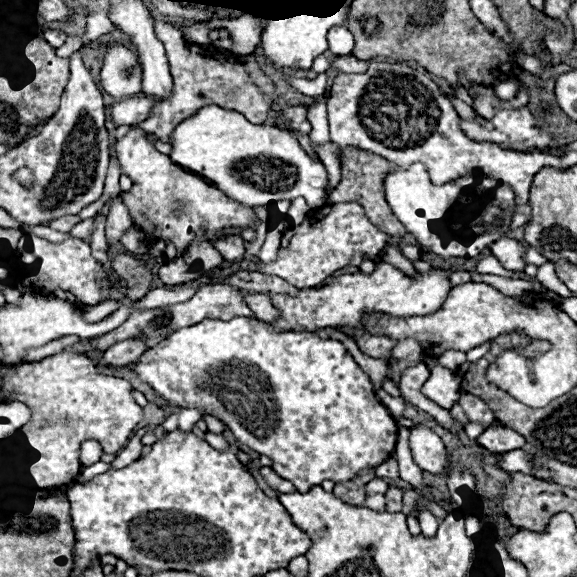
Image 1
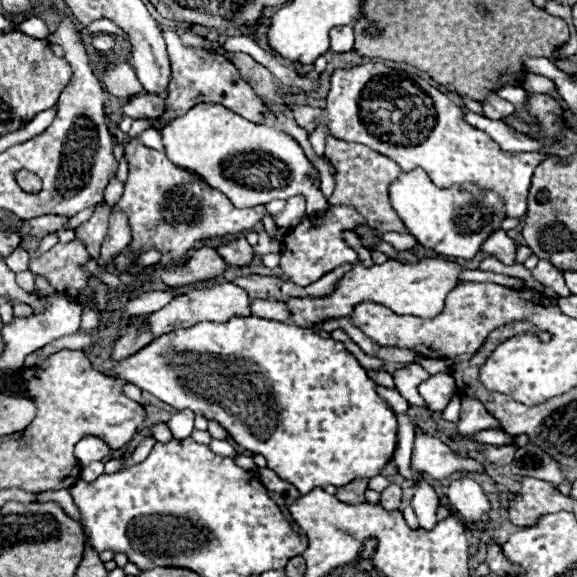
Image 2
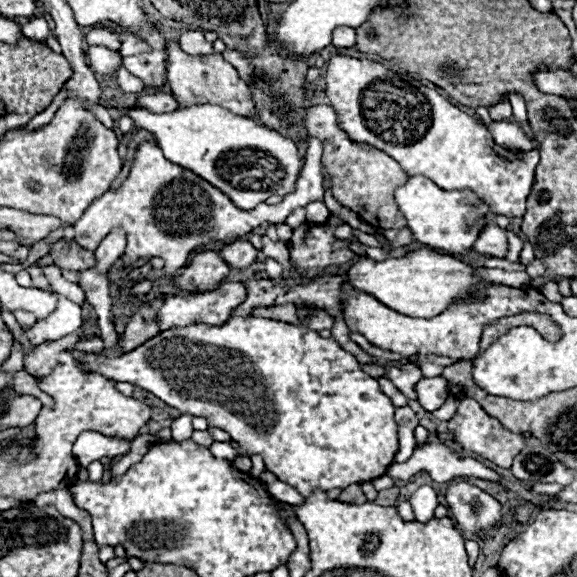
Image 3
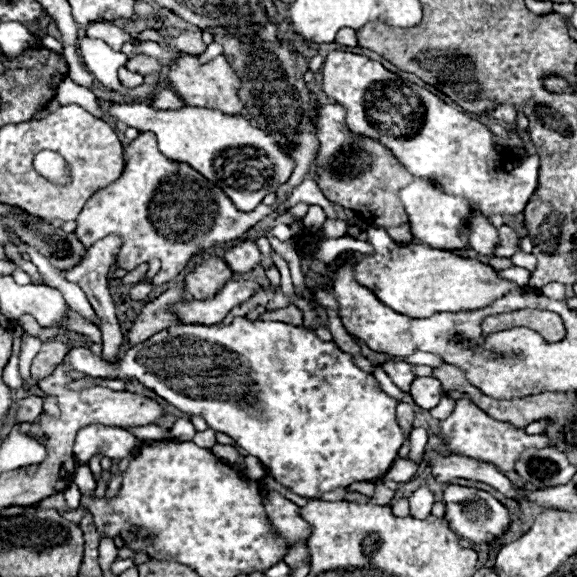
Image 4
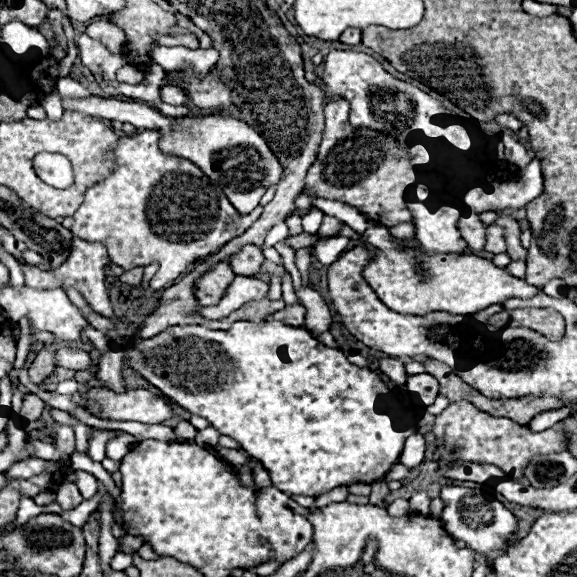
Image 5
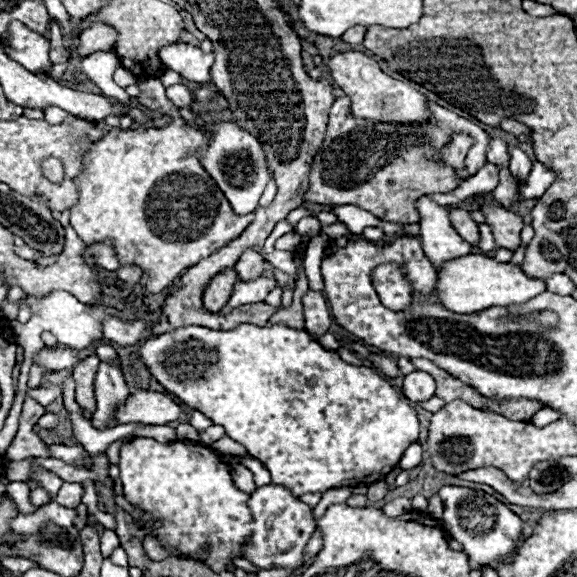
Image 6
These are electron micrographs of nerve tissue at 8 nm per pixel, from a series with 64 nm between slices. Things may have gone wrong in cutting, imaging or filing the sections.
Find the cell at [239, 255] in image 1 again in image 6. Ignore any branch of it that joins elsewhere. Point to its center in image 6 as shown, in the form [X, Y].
[250, 267]

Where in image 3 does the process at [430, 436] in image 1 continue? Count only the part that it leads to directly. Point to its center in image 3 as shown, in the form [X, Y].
[443, 464]

